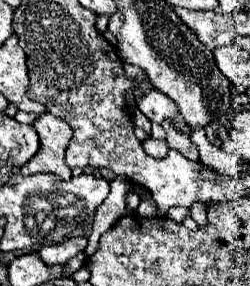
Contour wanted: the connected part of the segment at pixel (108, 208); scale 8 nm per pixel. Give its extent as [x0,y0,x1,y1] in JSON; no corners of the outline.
[85,175,130,260]

